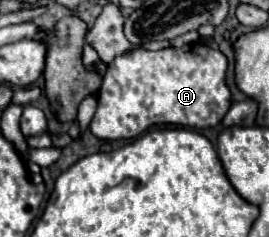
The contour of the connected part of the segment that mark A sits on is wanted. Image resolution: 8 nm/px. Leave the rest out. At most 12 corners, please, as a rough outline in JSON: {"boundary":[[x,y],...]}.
{"boundary":[[136,49],[104,73],[90,131],[216,127],[226,57]]}

